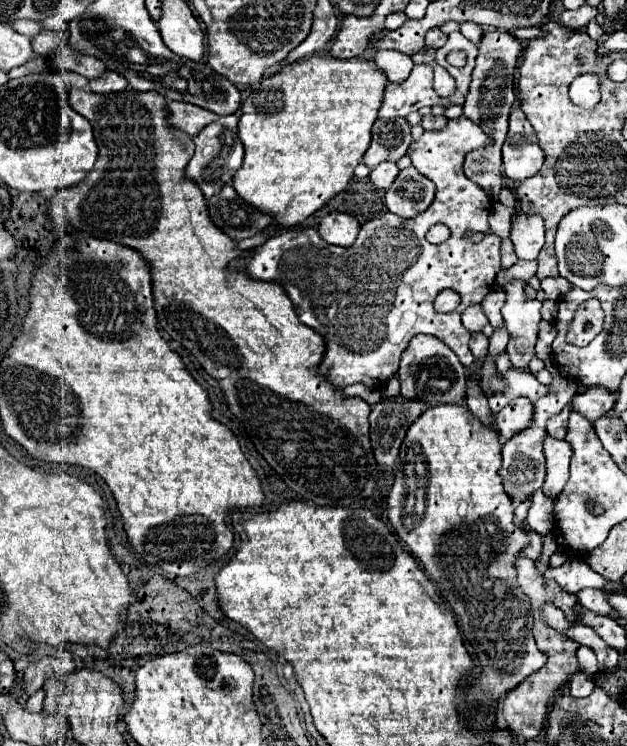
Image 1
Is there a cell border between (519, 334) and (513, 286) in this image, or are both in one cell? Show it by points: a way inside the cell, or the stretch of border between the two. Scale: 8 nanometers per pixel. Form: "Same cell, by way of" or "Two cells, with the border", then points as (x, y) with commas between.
Same cell, by way of (515, 310)

